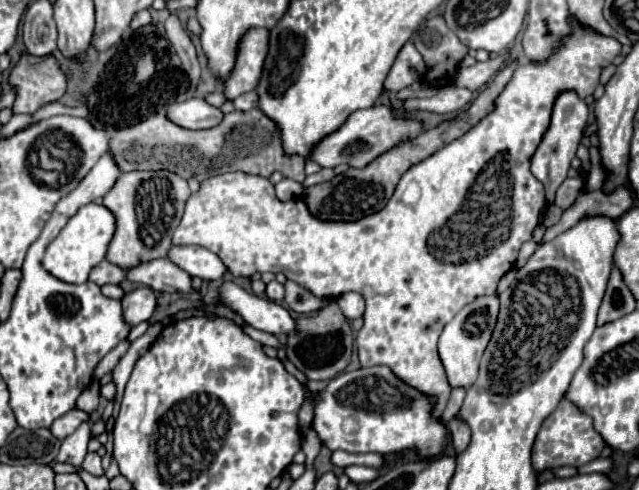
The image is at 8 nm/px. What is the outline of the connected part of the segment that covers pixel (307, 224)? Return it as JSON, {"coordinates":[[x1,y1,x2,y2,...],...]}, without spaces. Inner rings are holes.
{"coordinates":[[573,17,569,21,573,31,563,37,563,45,559,45,547,61,539,61,539,65,531,65,531,61,517,65,511,81,495,99,495,109,463,137,405,171,393,197,381,211,357,221,323,221,307,213,303,197,285,203,279,201,271,181,265,177,241,171,223,173,205,179,201,189,189,197,183,219,173,233,173,245,199,245,217,253,235,277,271,271,285,273,287,279,309,289,315,297,337,299,347,291,361,293,367,303,365,329,357,335,361,367,387,365,407,385,427,395,435,395,439,399,435,417,439,417,445,409,451,385,437,355,437,339,463,305,471,303,475,297,497,291,499,279,513,269,521,245,531,239,531,231,539,223,545,189,541,181,533,177,529,165,551,123,551,105,555,103,555,97,559,97,563,89,577,91,583,99,589,95,589,89,593,95,599,85,601,69,613,63,621,53,621,43,617,39,591,33,591,29,579,29]]}

